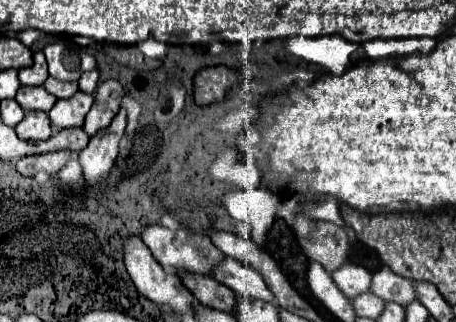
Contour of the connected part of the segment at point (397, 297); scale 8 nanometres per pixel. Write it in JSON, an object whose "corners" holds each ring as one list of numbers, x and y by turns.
{"corners":[[385,265,379,271,373,273,371,293,381,297,383,301,393,301,393,303,399,303,399,305,407,305,407,301,417,299,415,289,413,289,413,281,399,277,397,273,393,273]]}

